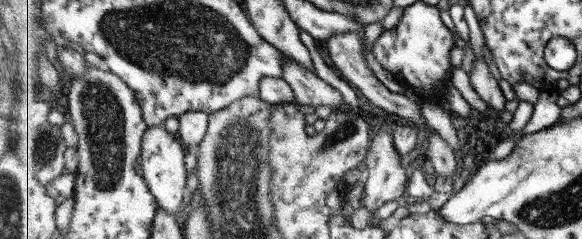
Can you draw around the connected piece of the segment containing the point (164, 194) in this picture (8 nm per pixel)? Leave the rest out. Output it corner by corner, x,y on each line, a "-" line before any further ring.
164,125
149,127
145,132
140,160
142,175
153,195
156,195
158,205
171,215
176,214
183,205
187,189
187,167
183,149
183,143
177,133
173,135

